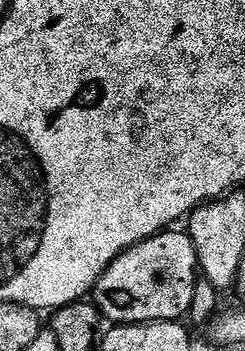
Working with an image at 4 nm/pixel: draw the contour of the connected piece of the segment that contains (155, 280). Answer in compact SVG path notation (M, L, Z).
M183 230L159 232L147 240L137 242L127 248L101 274L93 289L93 303L98 306L104 321L112 325L154 324L157 320L182 321L188 315L193 303L194 287L200 280L199 255L193 246L191 237Z

